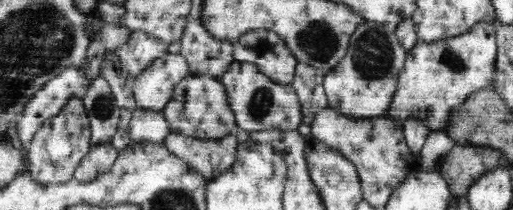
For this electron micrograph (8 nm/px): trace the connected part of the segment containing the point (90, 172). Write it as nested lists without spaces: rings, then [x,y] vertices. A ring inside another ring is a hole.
[[[112,142],[92,145],[89,154],[81,160],[72,178],[82,183],[95,180],[99,174],[105,174],[113,168],[119,154],[120,150]]]

